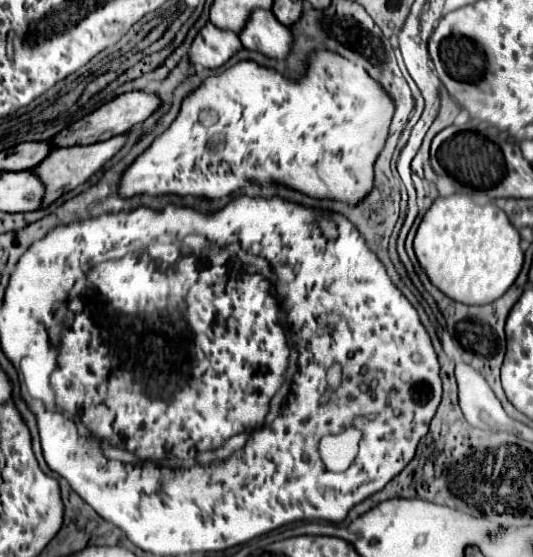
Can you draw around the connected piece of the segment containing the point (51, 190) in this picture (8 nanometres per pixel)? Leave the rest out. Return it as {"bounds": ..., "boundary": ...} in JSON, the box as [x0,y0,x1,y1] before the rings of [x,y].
{"bounds":[30,137,124,207],"boundary":[[[112,137],[100,143],[92,143],[86,147],[74,145],[74,147],[64,147],[64,149],[52,149],[50,155],[46,155],[46,159],[42,159],[42,163],[38,163],[38,167],[32,167],[30,171],[34,175],[40,177],[40,183],[44,185],[44,199],[42,199],[42,207],[48,207],[50,203],[54,203],[60,195],[76,189],[78,185],[82,185],[92,173],[96,173],[122,145],[124,145],[124,137]]]}

